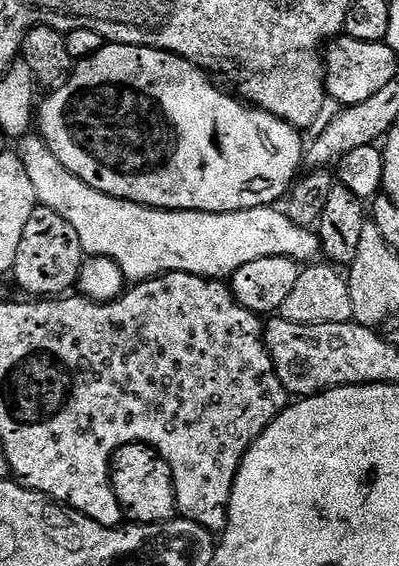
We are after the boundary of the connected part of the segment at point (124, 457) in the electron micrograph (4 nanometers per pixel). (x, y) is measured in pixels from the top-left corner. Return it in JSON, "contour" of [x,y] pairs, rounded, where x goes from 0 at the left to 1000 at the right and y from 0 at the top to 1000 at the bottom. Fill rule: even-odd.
{"contour":[[[361,781],[313,784],[293,792],[278,807],[278,860],[293,876],[293,890],[308,901],[321,924],[361,929],[424,922],[441,913],[439,857],[424,820],[381,788]]]}

